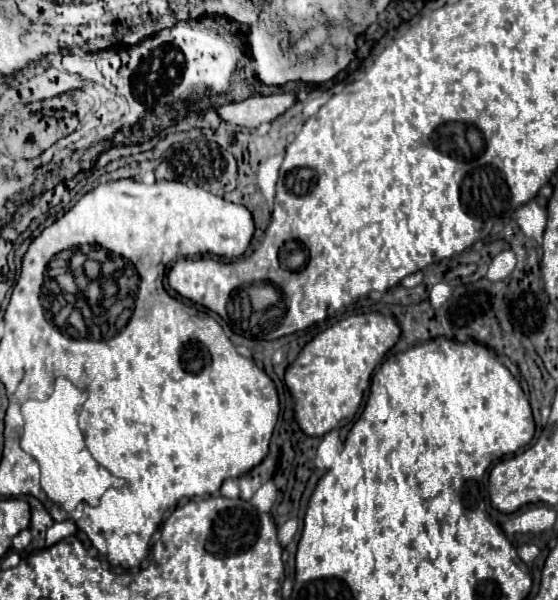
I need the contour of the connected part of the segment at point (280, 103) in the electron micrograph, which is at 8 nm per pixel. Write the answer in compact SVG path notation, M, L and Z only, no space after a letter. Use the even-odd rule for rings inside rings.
M280 93L280 95L254 95L240 103L226 103L218 109L218 115L234 125L256 129L260 123L268 123L284 115L298 97L294 93Z

